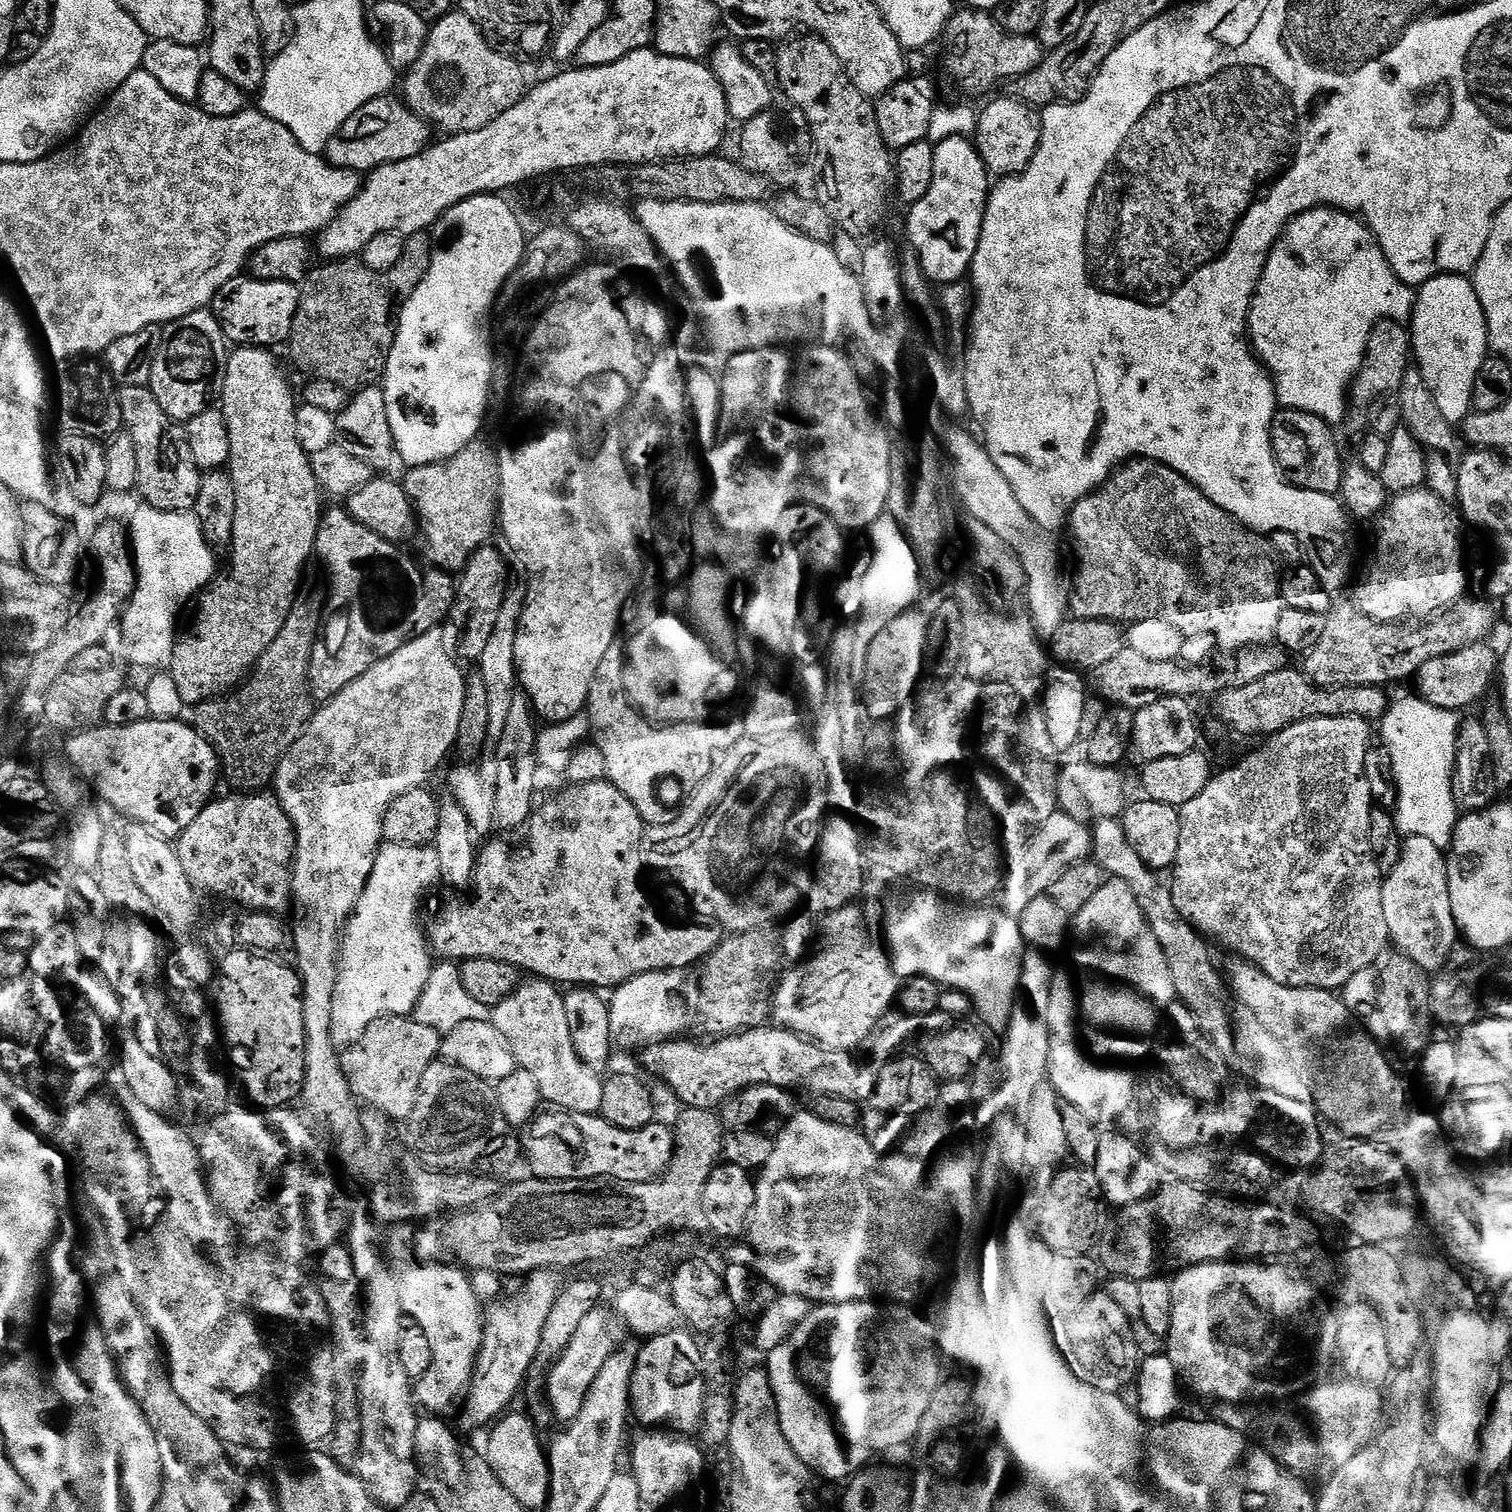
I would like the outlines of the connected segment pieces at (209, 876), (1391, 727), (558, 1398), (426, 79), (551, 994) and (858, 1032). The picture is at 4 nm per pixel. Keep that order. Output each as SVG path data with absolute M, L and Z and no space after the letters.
M252 790L247 794L236 794L240 796L224 796L213 799L204 807L202 814L198 814L198 818L194 818L194 822L190 822L190 826L186 826L184 833L175 841L176 853L178 858L182 858L182 867L186 870L186 878L190 878L190 882L196 888L197 893L204 894L209 892L212 896L225 896L228 900L237 900L244 910L254 912L271 912L273 914L284 914L284 911L293 907L292 899L292 862L296 859L296 828L286 810L280 805L280 800L271 791L268 790Z
M1419 695L1393 699L1388 712L1379 721L1382 743L1390 750L1396 779L1396 829L1401 837L1430 838L1443 850L1452 847L1458 809L1452 793L1452 772L1456 768L1456 739L1461 717L1450 710L1430 706Z
M604 1306L596 1307L590 1314L586 1314L586 1318L582 1318L582 1326L578 1326L574 1338L570 1338L570 1344L546 1373L546 1403L557 1421L572 1420L578 1410L582 1410L582 1402L586 1402L586 1394L594 1378L598 1376L598 1370L602 1370L606 1358L619 1348L625 1339L625 1327L611 1311L608 1313Z
M454 10L449 16L435 21L428 33L428 40L422 46L422 54L412 67L407 69L404 80L402 99L410 111L427 120L429 125L441 128L441 133L455 134L473 132L506 114L510 106L517 104L524 97L526 83L520 64L512 56L503 56L498 49L492 48L493 41L481 32L476 21L469 18L462 10Z
M528 978L521 983L519 988L513 990L511 996L505 996L491 1009L490 1023L498 1030L509 1051L516 1059L517 1069L526 1071L537 1083L541 1097L553 1109L572 1113L573 1116L595 1116L602 1106L602 1090L604 1080L601 1073L586 1066L578 1054L574 1054L574 1046L570 1042L570 1025L566 1022L566 1006L561 989L550 980Z
M873 946L855 948L826 948L811 958L788 969L780 977L772 993L771 1019L787 1032L793 1032L835 1052L852 1052L863 1045L874 1022L882 1018L897 1003L898 977L891 961L883 951Z

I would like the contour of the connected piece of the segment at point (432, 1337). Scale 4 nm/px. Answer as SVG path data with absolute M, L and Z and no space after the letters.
M428 1262L416 1267L420 1268L409 1274L408 1281L403 1281L400 1301L405 1316L418 1322L426 1333L432 1351L432 1365L415 1381L414 1395L417 1405L428 1411L425 1413L444 1418L465 1395L472 1370L476 1367L478 1344L475 1339L468 1340L468 1335L472 1331L475 1333L481 1323L482 1300L476 1295L471 1277L463 1267L448 1262Z

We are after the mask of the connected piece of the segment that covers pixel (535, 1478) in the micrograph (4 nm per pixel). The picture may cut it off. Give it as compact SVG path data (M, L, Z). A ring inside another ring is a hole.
M517 1410L501 1415L487 1429L488 1445L482 1448L484 1457L490 1462L490 1470L498 1474L498 1482L522 1502L526 1510L543 1509L548 1503L548 1487L550 1486L550 1470L548 1469L548 1453L545 1445L540 1445L541 1433L533 1424L531 1417L524 1416Z

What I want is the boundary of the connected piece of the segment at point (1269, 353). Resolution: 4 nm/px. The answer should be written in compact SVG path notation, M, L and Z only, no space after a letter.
M1321 206L1311 208L1302 214L1295 216L1286 227L1284 232L1278 238L1278 242L1270 250L1270 258L1264 267L1262 278L1256 287L1256 293L1252 299L1252 305L1248 311L1248 334L1250 343L1260 361L1268 369L1271 377L1276 382L1276 399L1281 409L1297 408L1303 412L1314 414L1322 418L1326 423L1339 426L1344 420L1344 415L1350 409L1350 389L1356 375L1360 373L1360 367L1364 362L1366 346L1374 326L1380 320L1398 320L1401 322L1411 321L1412 311L1416 305L1413 285L1402 282L1398 274L1390 266L1386 254L1380 249L1380 243L1374 238L1374 234L1368 228L1368 225L1358 216L1350 212L1342 212L1338 208L1329 208Z

